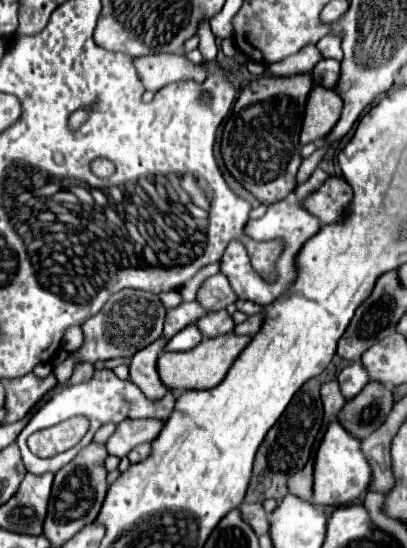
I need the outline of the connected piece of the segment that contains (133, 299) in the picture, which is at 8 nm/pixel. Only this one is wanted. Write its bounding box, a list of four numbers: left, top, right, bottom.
[56,288,166,384]

